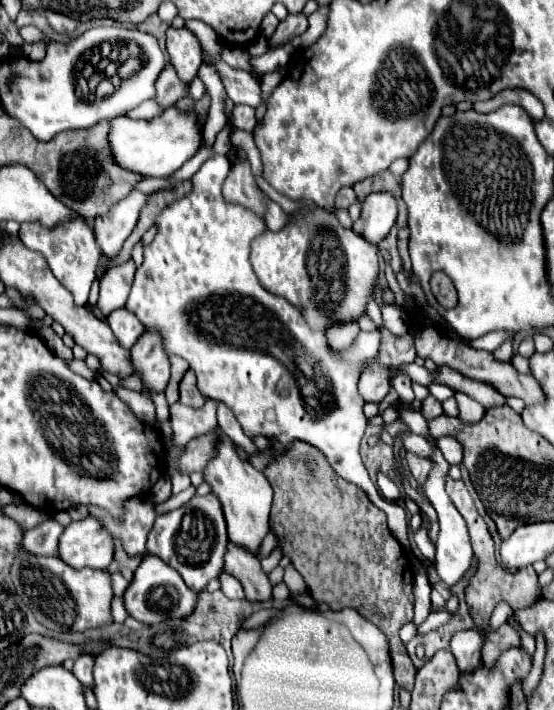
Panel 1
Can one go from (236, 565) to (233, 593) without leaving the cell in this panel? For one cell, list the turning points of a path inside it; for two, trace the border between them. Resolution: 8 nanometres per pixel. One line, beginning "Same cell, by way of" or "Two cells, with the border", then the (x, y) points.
Two cells, with the border (225, 571), (228, 572), (228, 574), (235, 576), (240, 581), (240, 584), (242, 585), (242, 588), (245, 592), (245, 598)

